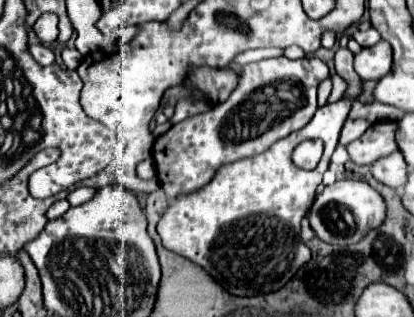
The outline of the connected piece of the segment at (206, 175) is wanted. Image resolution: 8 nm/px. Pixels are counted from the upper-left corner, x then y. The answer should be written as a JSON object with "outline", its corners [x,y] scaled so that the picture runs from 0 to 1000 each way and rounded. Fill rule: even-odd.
{"outline":[[[669,180],[669,186],[635,186],[626,199],[592,205],[572,281],[553,300],[543,325],[486,363],[461,363],[457,375],[442,375],[374,445],[370,502],[379,502],[379,552],[403,621],[423,628],[437,609],[471,603],[495,577],[505,577],[529,527],[592,495],[626,489],[679,432],[693,432],[732,407],[766,350],[766,274],[790,243],[795,243],[795,211],[766,180],[717,186],[717,192],[703,192],[693,180]]]}

